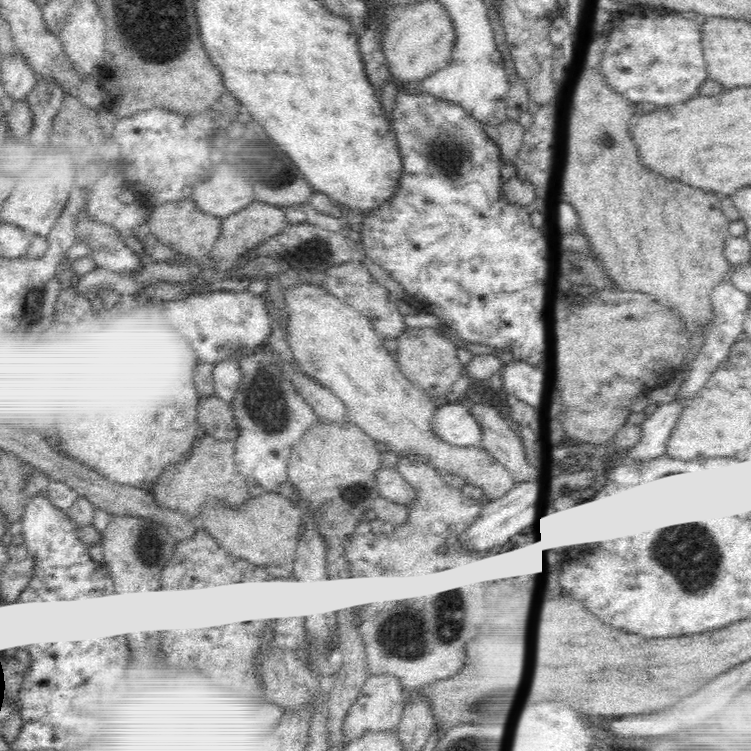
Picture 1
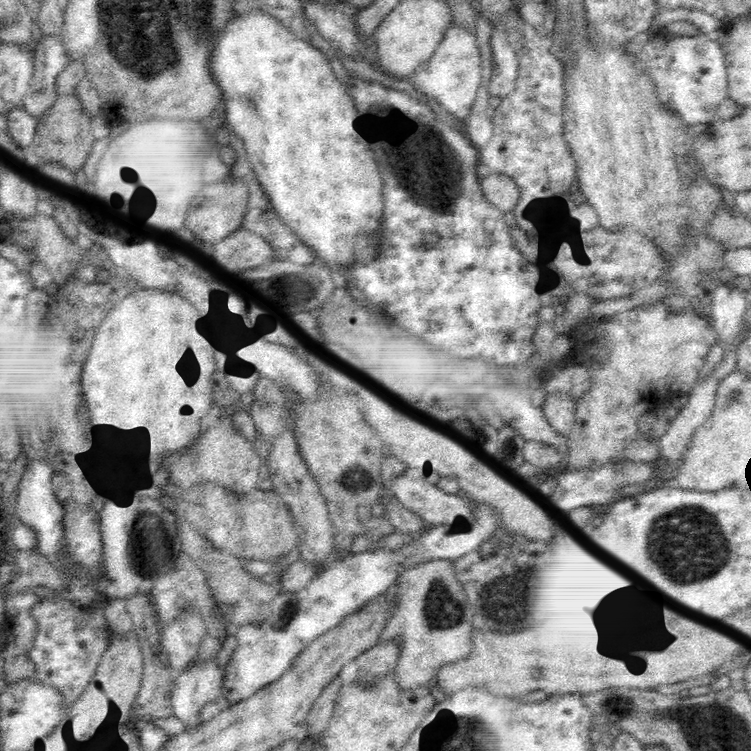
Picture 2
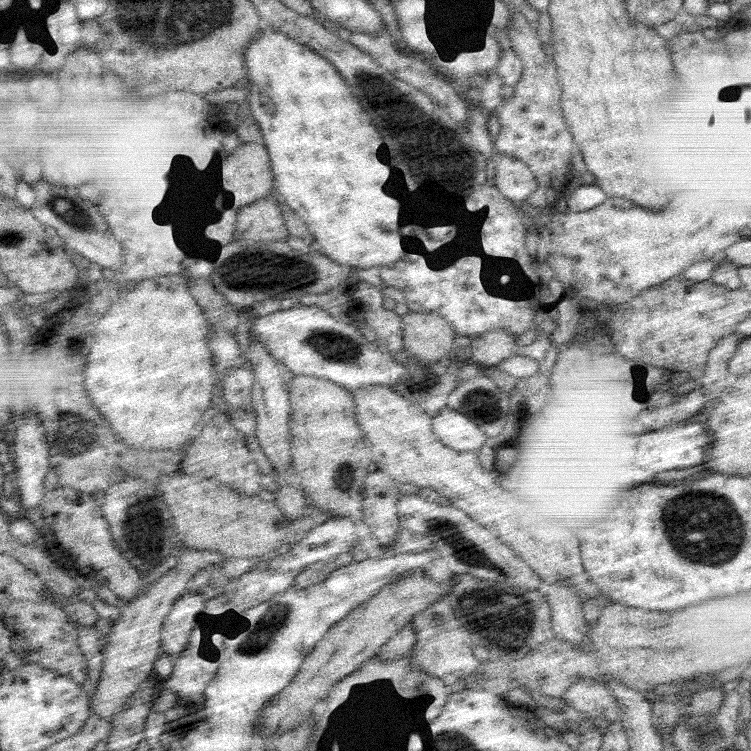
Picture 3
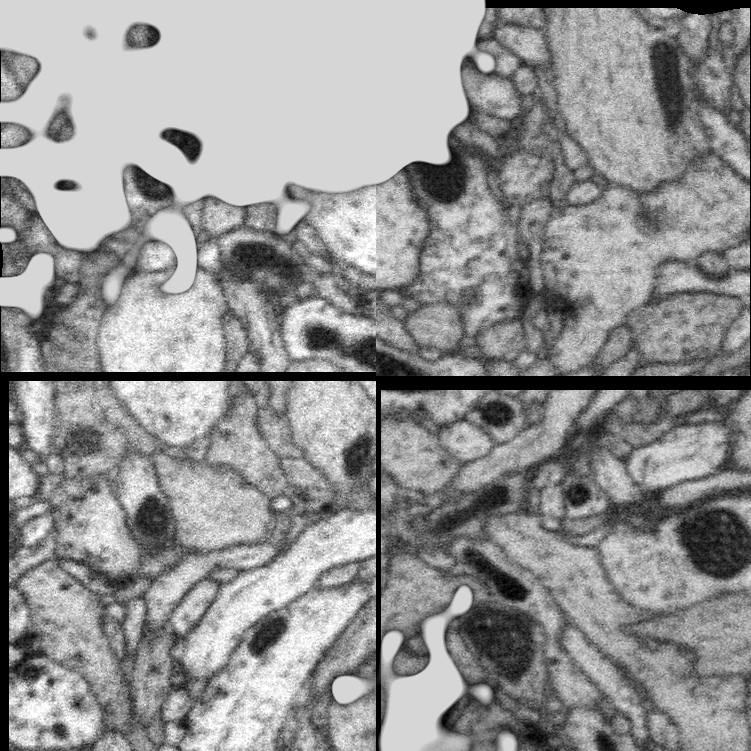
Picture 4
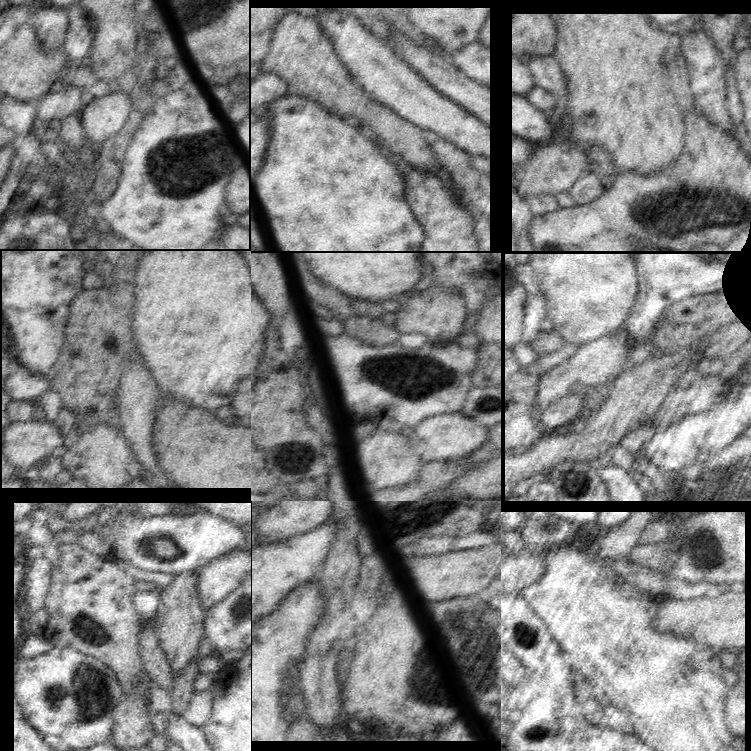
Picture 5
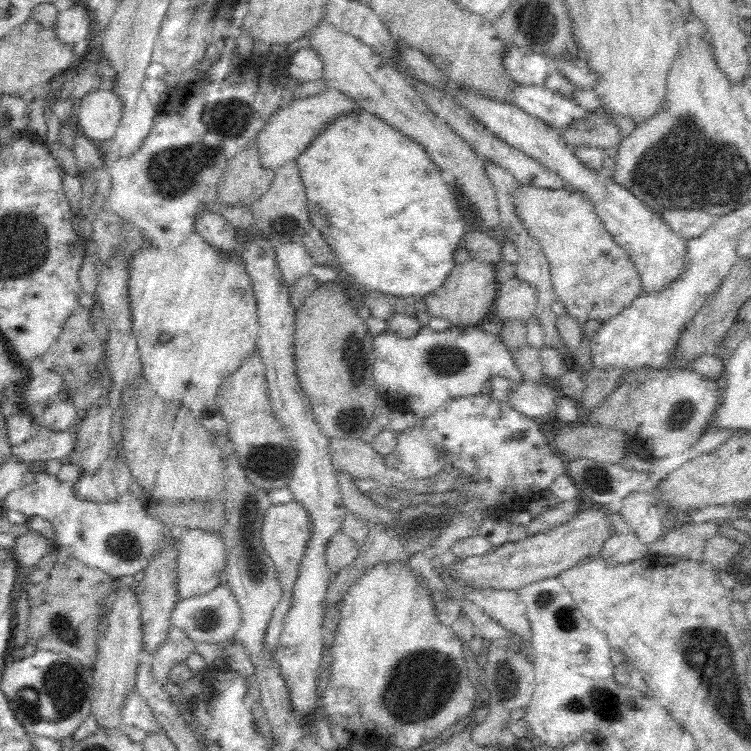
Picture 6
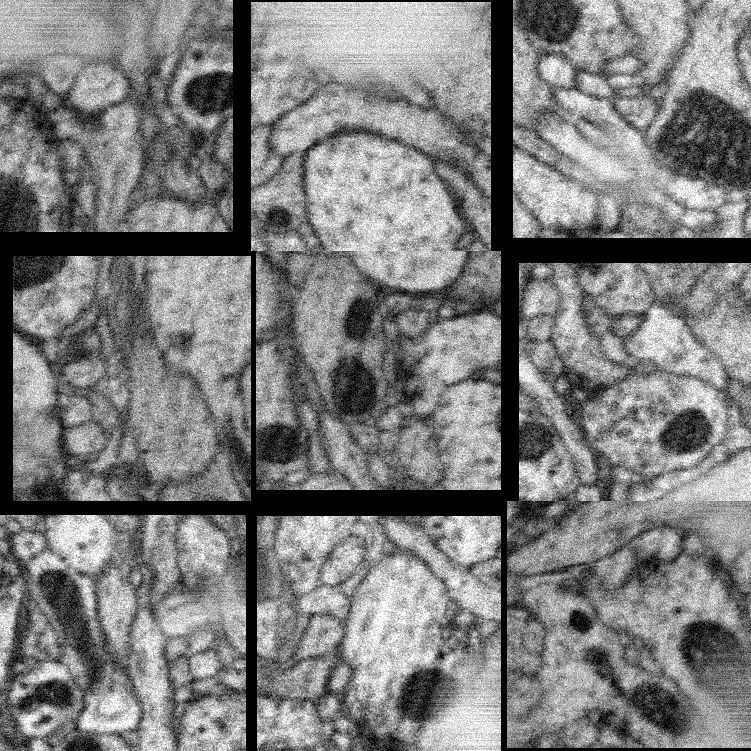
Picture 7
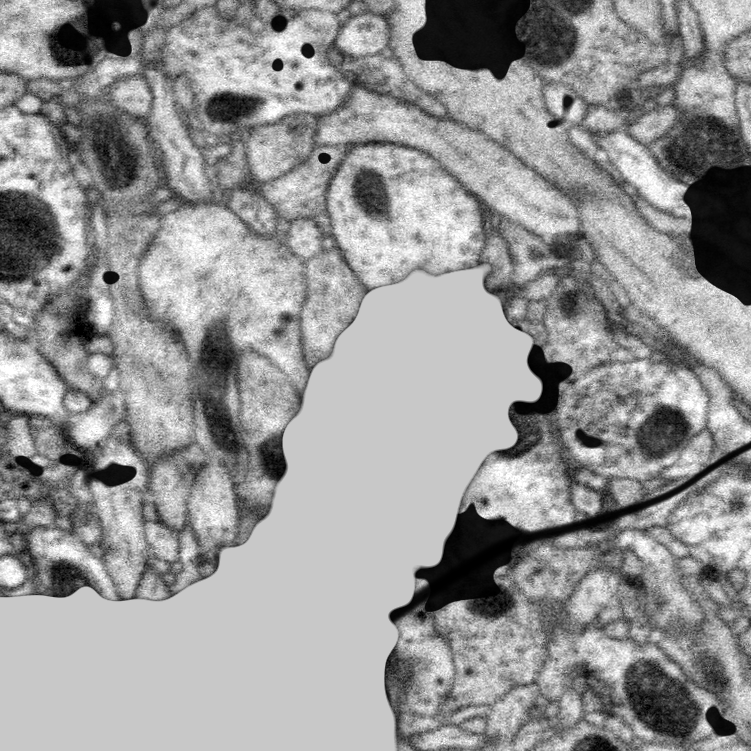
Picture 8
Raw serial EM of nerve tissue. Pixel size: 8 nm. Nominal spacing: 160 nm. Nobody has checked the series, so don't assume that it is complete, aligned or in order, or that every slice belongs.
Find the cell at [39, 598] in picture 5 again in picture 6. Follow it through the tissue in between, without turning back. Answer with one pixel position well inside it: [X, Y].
[30, 548]

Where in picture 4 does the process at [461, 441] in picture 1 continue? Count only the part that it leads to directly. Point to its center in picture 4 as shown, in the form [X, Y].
[466, 442]

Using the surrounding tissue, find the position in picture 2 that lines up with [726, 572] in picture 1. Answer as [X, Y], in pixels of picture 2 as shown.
[722, 565]

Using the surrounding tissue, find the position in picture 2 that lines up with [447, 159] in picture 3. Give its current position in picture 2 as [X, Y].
[442, 167]

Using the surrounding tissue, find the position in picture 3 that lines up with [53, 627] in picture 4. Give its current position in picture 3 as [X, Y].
[45, 622]

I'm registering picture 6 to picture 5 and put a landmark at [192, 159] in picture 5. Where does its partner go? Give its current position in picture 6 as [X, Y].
[176, 168]

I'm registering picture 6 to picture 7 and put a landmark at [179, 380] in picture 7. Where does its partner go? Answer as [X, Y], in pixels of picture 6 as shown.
[167, 375]

